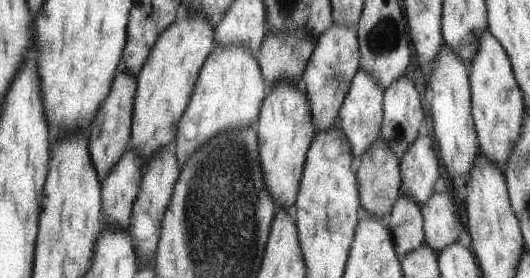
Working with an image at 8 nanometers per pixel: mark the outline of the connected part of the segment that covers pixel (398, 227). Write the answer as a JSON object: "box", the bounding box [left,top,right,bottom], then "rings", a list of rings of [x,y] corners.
{"box":[382,195,424,258],"rings":[[[405,195],[397,196],[397,201],[382,219],[382,223],[391,232],[397,257],[402,258],[424,241],[420,207]]]}

